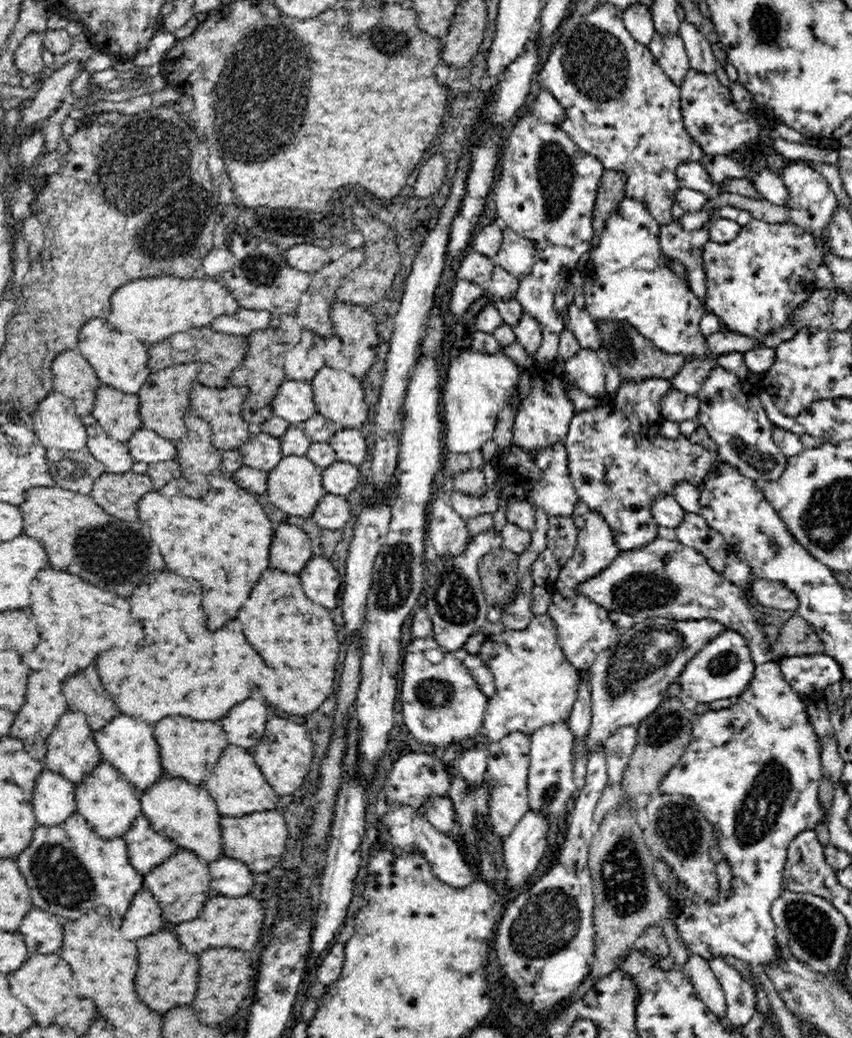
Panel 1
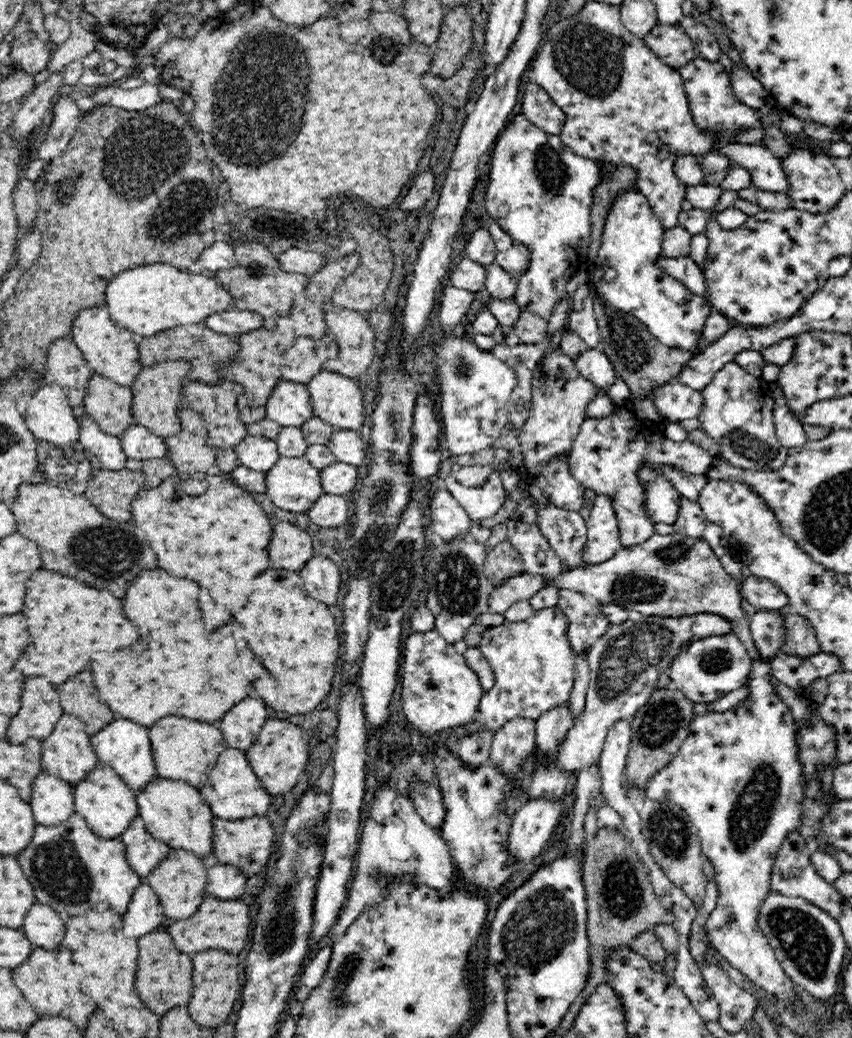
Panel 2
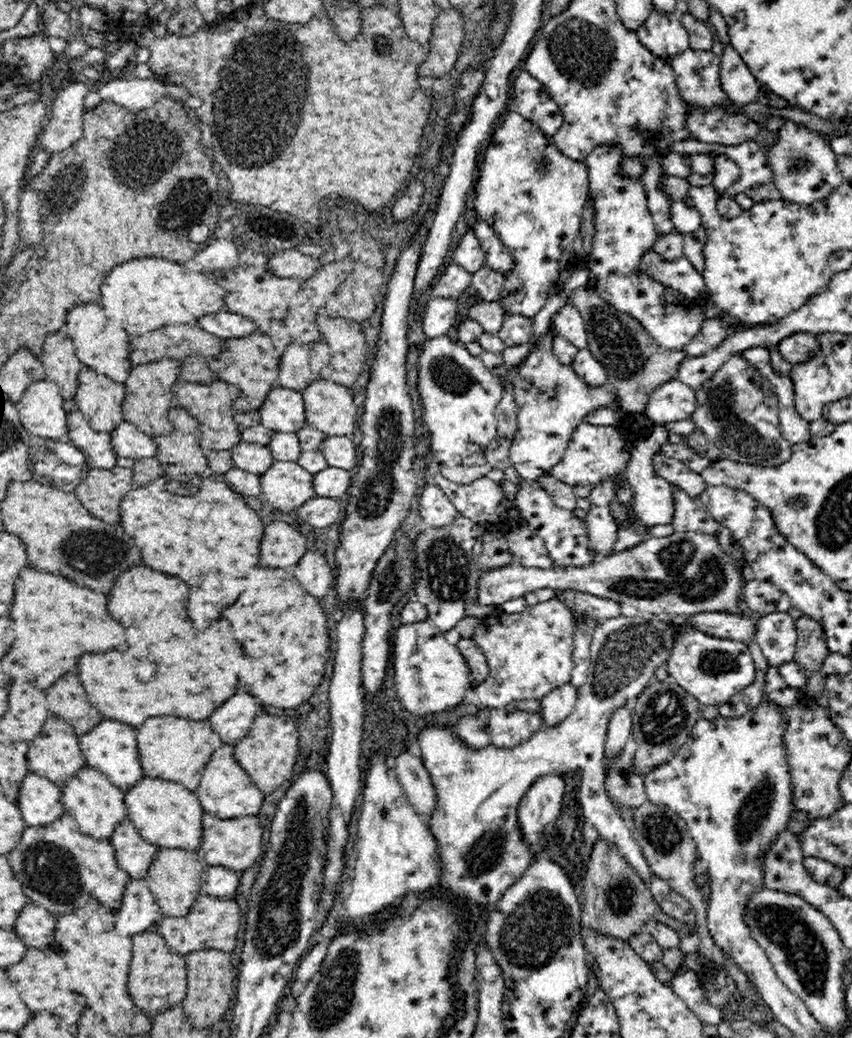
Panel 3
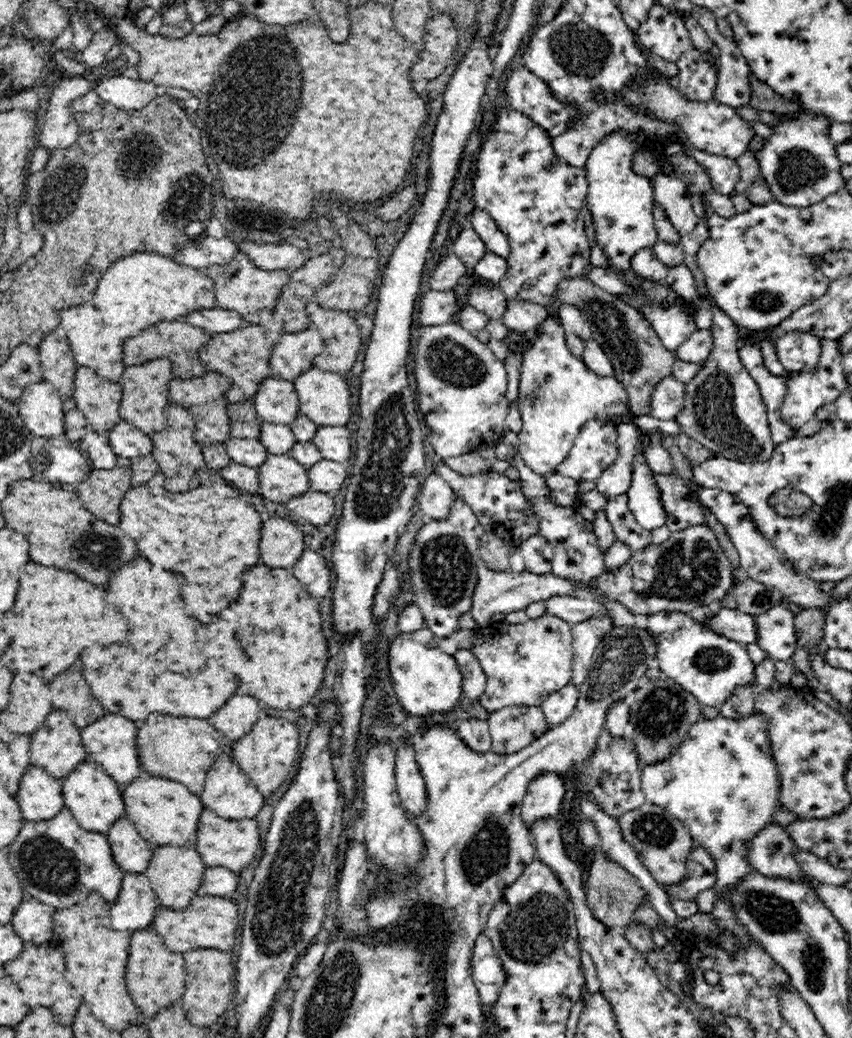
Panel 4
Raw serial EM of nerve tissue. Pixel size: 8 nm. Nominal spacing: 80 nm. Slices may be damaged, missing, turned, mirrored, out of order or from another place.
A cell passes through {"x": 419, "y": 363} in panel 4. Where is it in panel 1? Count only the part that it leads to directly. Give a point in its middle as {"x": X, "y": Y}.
{"x": 476, "y": 385}

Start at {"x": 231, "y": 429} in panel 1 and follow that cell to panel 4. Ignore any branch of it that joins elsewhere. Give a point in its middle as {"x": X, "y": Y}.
{"x": 204, "y": 397}

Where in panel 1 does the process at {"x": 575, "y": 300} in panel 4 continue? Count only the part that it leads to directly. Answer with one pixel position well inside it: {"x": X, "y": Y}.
{"x": 637, "y": 359}

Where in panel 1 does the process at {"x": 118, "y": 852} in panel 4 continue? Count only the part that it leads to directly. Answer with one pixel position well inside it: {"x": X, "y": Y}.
{"x": 147, "y": 850}

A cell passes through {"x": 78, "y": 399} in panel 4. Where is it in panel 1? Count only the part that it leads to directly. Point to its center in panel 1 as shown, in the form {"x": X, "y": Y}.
{"x": 117, "y": 413}

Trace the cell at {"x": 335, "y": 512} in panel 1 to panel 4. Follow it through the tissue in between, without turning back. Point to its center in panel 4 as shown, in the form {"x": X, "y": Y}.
{"x": 317, "y": 508}

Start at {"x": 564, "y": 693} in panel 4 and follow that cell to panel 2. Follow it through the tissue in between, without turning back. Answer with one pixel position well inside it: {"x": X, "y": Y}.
{"x": 551, "y": 728}

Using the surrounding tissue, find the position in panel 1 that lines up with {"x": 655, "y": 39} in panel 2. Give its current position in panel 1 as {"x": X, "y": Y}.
{"x": 653, "y": 41}

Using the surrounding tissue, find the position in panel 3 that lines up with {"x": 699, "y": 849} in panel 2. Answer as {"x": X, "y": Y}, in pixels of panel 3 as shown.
{"x": 699, "y": 852}

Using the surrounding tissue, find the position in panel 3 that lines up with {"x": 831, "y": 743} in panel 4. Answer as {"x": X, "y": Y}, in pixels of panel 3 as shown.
{"x": 833, "y": 748}

